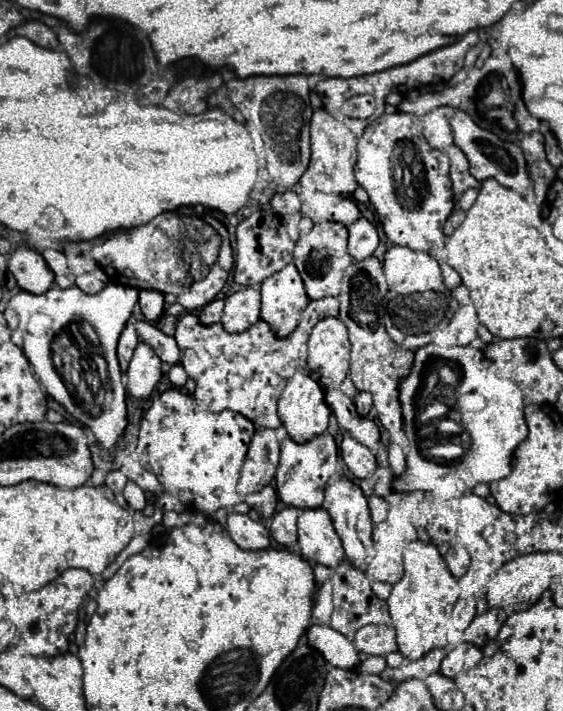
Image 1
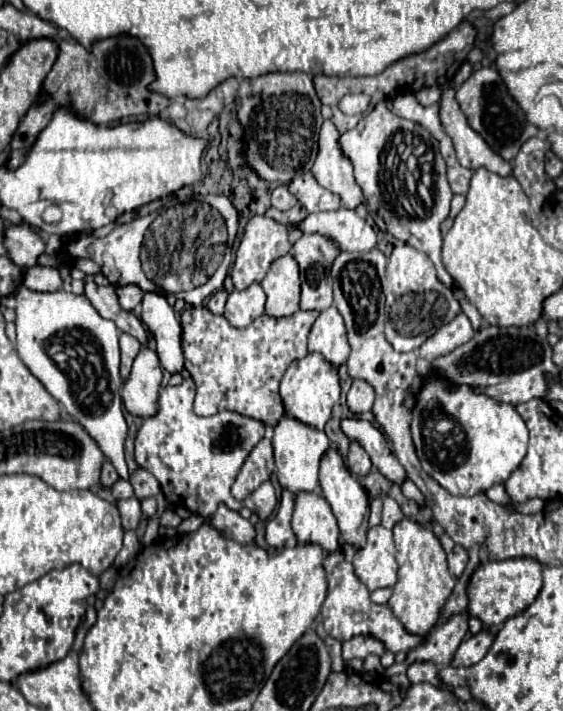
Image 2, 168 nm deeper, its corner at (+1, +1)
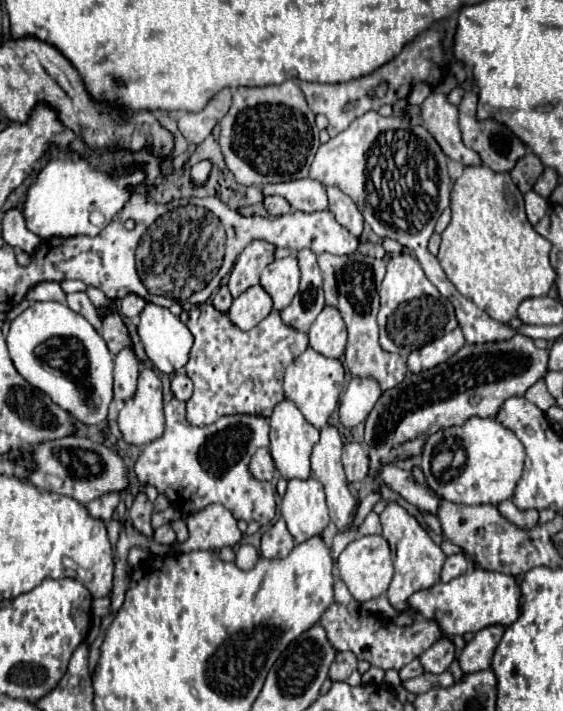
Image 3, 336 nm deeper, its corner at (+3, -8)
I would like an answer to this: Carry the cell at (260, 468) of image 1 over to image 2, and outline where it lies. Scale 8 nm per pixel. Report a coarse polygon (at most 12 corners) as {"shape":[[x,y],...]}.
{"shape":[[266,435],[246,457],[232,495],[242,501],[274,473]]}

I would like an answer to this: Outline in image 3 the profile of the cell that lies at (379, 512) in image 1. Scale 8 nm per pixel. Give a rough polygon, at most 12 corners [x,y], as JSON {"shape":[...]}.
{"shape":[[370,512],[358,528],[358,536],[380,534],[378,514]]}

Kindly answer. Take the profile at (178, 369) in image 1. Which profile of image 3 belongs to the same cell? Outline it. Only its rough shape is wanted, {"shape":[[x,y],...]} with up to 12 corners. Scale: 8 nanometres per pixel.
{"shape":[[146,304],[138,336],[166,374],[186,366],[194,336],[168,308]]}

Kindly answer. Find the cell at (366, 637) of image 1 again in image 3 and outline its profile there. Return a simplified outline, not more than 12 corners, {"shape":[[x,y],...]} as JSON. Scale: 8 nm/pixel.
{"shape":[[338,652],[328,678],[342,682],[356,670],[352,652]]}

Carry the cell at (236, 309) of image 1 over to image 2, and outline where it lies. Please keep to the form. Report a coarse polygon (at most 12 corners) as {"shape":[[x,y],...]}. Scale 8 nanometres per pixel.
{"shape":[[260,283],[230,293],[224,317],[244,329],[264,313]]}

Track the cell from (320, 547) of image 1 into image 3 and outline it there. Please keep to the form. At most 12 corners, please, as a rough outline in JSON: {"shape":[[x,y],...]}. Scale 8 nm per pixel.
{"shape":[[288,480],[280,512],[296,542],[330,522],[322,484]]}

